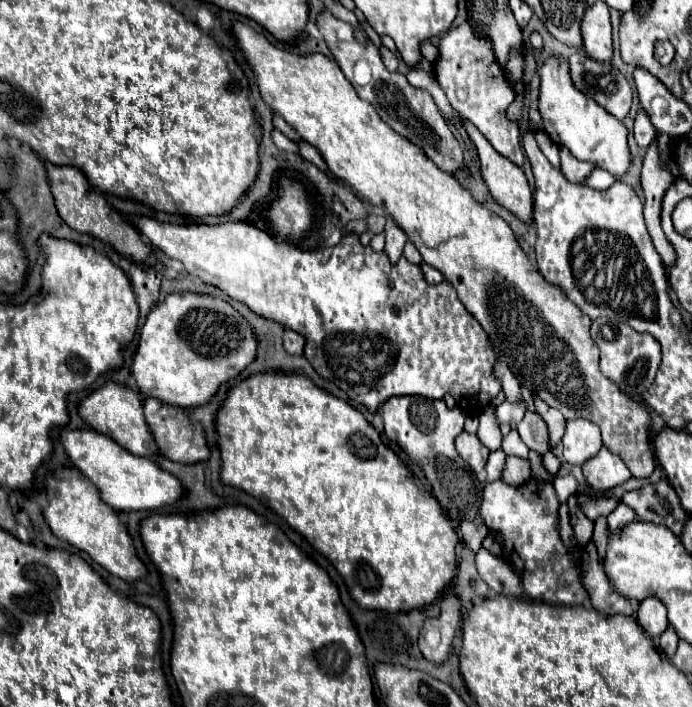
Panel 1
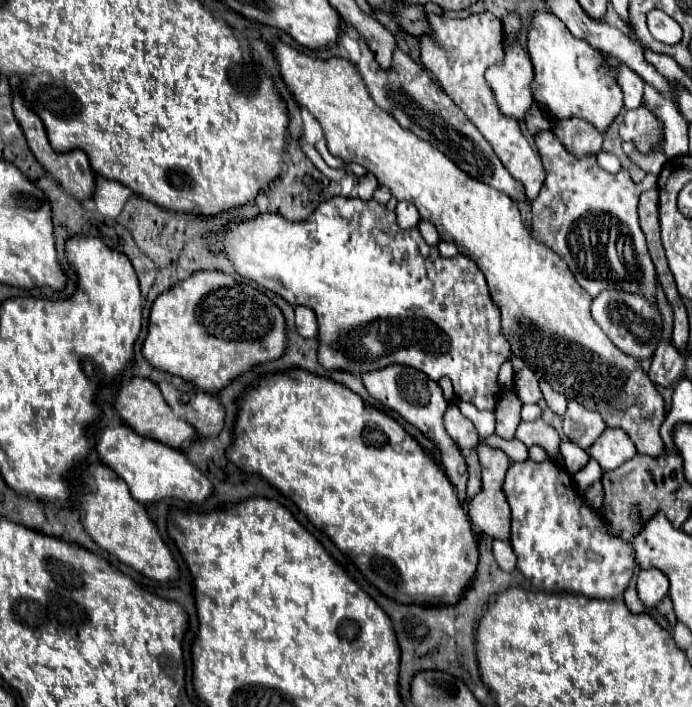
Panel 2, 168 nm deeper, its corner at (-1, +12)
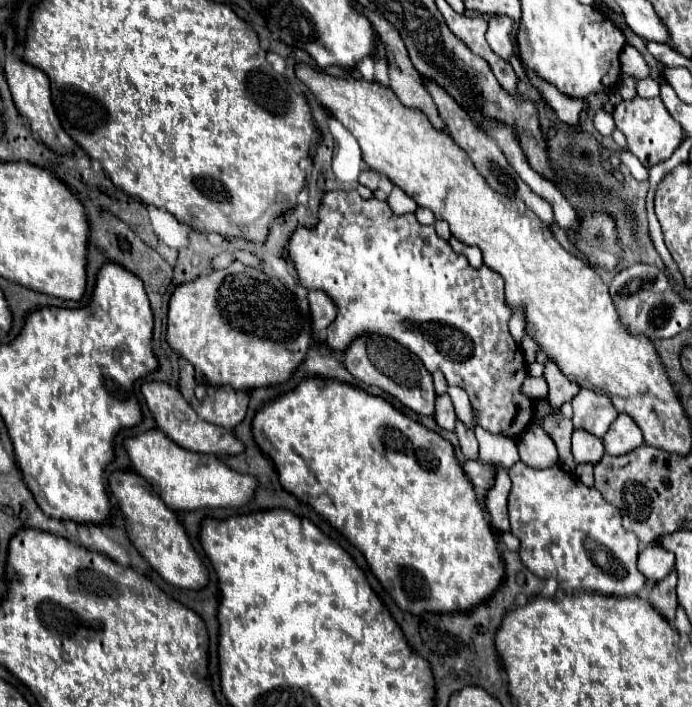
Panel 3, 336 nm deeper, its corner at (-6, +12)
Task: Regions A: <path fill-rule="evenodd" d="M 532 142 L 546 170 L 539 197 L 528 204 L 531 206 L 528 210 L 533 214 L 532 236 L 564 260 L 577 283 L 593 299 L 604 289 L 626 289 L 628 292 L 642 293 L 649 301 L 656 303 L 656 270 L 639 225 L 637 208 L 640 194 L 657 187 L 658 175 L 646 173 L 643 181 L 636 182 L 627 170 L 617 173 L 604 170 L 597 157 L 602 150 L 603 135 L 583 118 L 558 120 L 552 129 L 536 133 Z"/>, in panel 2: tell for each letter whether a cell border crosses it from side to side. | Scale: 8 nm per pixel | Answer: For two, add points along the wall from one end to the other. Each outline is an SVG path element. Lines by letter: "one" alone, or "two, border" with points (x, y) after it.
A: two, border (552, 129), (571, 152), (579, 156), (588, 154), (596, 156)

